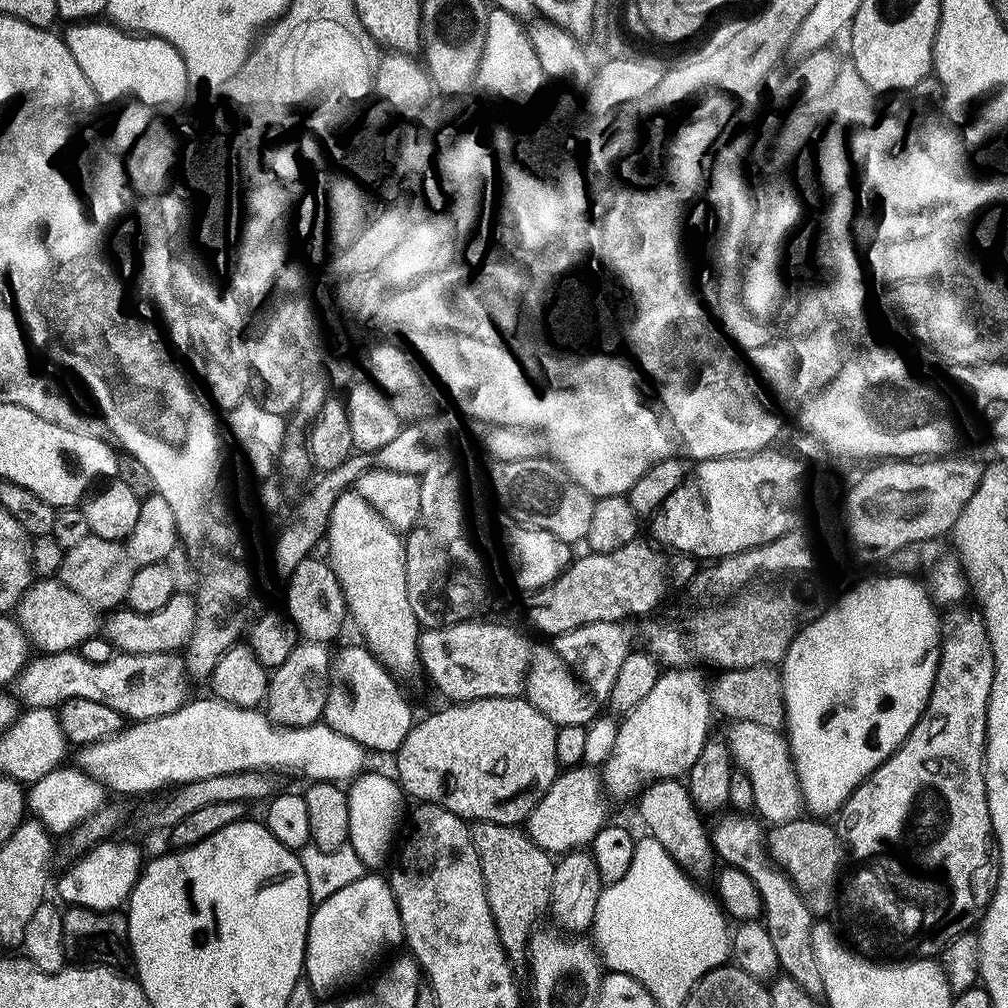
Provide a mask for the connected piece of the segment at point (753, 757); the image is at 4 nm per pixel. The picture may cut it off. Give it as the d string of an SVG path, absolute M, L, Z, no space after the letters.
M737 720L729 723L727 727L726 741L731 763L744 773L752 787L752 806L755 815L769 825L797 819L802 812L800 782L792 766L792 754L787 739L777 729L758 726L754 722Z

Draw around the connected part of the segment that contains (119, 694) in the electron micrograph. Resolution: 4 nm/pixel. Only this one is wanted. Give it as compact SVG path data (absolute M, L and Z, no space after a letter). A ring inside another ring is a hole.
M73 650L33 655L11 682L10 692L25 709L55 709L65 700L88 698L90 702L102 702L102 706L118 710L120 716L135 722L158 718L181 708L190 696L188 684L190 685L190 677L184 670L183 659L175 652L122 652L114 654L110 662L95 664L86 662L79 651Z

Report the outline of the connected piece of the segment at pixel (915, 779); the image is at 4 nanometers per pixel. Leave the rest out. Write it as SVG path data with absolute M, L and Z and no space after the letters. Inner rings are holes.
M957 606L954 608L949 608L943 613L941 622L940 622L940 631L942 633L940 637L940 661L936 667L936 673L934 674L934 682L932 683L932 693L930 698L926 702L924 707L923 714L918 718L918 722L910 730L910 734L905 738L905 740L900 743L896 753L891 756L886 762L882 762L875 768L870 775L865 778L865 780L858 785L856 789L852 792L851 796L844 801L844 807L842 809L843 815L848 815L848 840L846 836L846 844L852 847L852 856L854 859L860 863L860 869L857 870L856 876L864 884L872 884L872 888L844 888L841 887L838 892L838 912L840 908L840 924L844 927L843 935L849 936L852 941L850 941L851 947L853 949L859 950L864 954L872 954L868 952L885 952L885 957L888 958L932 958L937 954L943 953L944 949L956 939L957 936L960 936L962 933L969 930L975 929L979 925L988 904L992 901L992 893L996 887L996 878L998 875L998 864L994 859L994 837L992 834L992 823L990 822L990 816L988 814L988 799L986 798L986 789L984 789L984 758L982 755L982 749L984 747L984 741L986 739L986 731L988 728L988 699L990 698L990 686L994 680L994 650L992 649L992 643L990 642L990 634L986 630L984 625L984 613L977 610L975 607L968 608L969 606Z

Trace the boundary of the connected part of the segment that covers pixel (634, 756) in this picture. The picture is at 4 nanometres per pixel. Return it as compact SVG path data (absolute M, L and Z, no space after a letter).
M690 668L661 671L654 690L619 721L617 734L610 740L612 753L602 771L602 788L607 795L628 796L637 791L639 780L680 778L693 766L709 737L708 723L714 717L706 680L704 684L700 674Z

